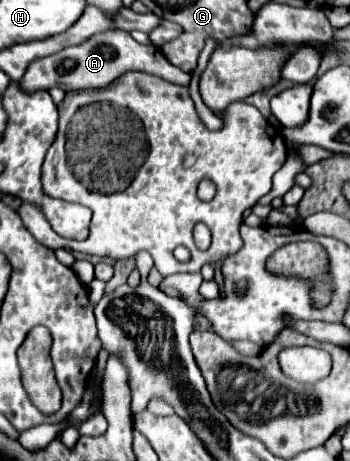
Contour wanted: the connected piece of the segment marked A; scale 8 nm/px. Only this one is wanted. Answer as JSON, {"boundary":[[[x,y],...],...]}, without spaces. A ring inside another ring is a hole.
{"boundary":[[[109,31],[103,35],[95,35],[93,39],[81,43],[81,45],[67,47],[55,55],[35,59],[19,83],[25,91],[53,87],[53,89],[49,89],[49,95],[53,97],[55,103],[59,103],[63,99],[65,91],[107,87],[111,81],[115,81],[119,75],[123,75],[127,71],[145,71],[145,73],[157,75],[157,77],[171,81],[171,83],[177,83],[177,85],[189,85],[189,79],[191,79],[189,73],[181,71],[179,67],[173,67],[165,59],[165,55],[161,53],[159,47],[149,45],[147,33],[131,31],[131,35],[129,35],[125,31]],[[141,43],[145,43],[145,45],[141,45]]]}

